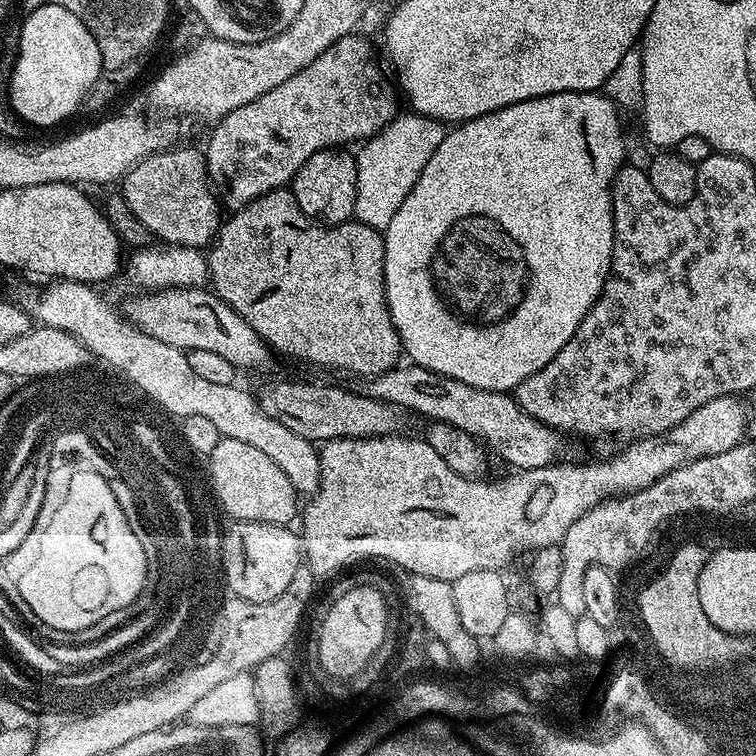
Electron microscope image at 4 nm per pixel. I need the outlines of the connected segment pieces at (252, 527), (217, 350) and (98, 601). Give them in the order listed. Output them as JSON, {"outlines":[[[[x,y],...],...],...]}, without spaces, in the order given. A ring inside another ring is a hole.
{"outlines":[[[[246,520],[233,523],[223,533],[224,574],[229,591],[238,598],[250,602],[270,602],[290,586],[296,571],[302,567],[302,540],[299,535],[292,533],[291,527],[283,524],[267,524],[266,522],[254,522]]],[[[207,287],[199,288],[161,288],[149,291],[147,294],[132,294],[122,307],[122,315],[125,320],[131,322],[135,328],[150,334],[150,338],[158,338],[158,342],[166,342],[166,346],[174,346],[183,350],[211,350],[214,354],[226,358],[226,362],[233,364],[237,370],[249,368],[252,372],[260,372],[268,368],[274,361],[274,353],[267,342],[259,336],[234,309],[222,298],[218,298],[215,292]]],[[[57,459],[56,464],[48,470],[44,500],[35,509],[34,519],[25,534],[25,540],[10,555],[12,558],[12,580],[16,582],[16,586],[20,587],[20,591],[24,592],[24,600],[28,600],[28,604],[32,604],[33,610],[40,612],[40,616],[44,616],[44,620],[48,620],[48,624],[56,624],[56,628],[84,628],[84,624],[92,624],[92,620],[102,620],[104,612],[114,614],[114,610],[120,609],[120,604],[128,604],[128,600],[132,600],[132,596],[136,596],[142,591],[147,578],[147,562],[133,521],[131,520],[132,524],[128,521],[128,516],[124,513],[124,508],[120,505],[115,490],[108,485],[108,480],[99,472],[99,467],[93,466],[83,459],[80,459],[81,461],[68,459]]]]}

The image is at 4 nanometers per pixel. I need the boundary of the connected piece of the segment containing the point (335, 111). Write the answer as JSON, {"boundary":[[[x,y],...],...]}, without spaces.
{"boundary":[[[359,34],[343,36],[334,42],[334,46],[314,58],[306,70],[298,70],[294,78],[286,78],[282,86],[266,90],[266,94],[254,98],[254,102],[246,102],[246,106],[238,106],[238,110],[230,110],[230,114],[215,121],[213,128],[216,129],[209,134],[208,145],[203,145],[202,155],[216,199],[228,210],[244,208],[262,194],[291,185],[296,171],[314,154],[326,148],[352,146],[348,144],[369,140],[384,129],[398,115],[398,92],[391,79],[376,80],[379,76],[367,42]]]}

